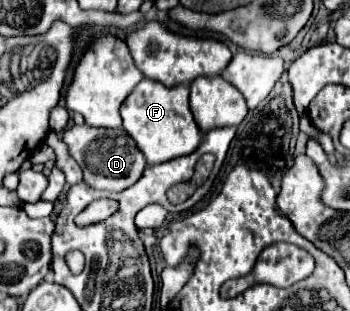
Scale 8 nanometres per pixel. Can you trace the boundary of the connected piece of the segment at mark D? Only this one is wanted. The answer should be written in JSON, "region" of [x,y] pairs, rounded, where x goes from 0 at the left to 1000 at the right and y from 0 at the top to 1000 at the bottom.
{"region":[[[197,402],[180,428],[180,453],[197,473],[197,498],[237,543],[237,582],[266,608],[351,614],[397,582],[414,543],[414,505],[397,492],[386,453],[351,415],[289,415],[254,402]]]}

